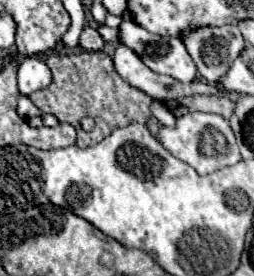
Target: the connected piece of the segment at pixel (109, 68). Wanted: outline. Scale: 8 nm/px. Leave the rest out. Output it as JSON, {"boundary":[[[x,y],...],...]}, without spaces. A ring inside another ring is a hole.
{"boundary":[[[84,51],[78,55],[50,55],[48,67],[54,75],[46,89],[30,93],[30,101],[40,109],[40,113],[52,113],[58,121],[70,123],[78,129],[78,147],[92,147],[106,139],[112,129],[124,127],[128,123],[148,123],[152,119],[152,97],[144,91],[128,85],[114,69],[114,63],[104,51]],[[84,117],[94,119],[94,129],[84,131],[80,121]]]}

